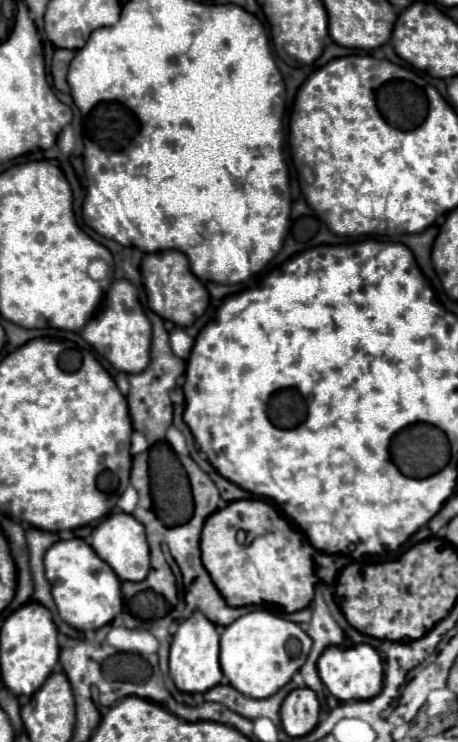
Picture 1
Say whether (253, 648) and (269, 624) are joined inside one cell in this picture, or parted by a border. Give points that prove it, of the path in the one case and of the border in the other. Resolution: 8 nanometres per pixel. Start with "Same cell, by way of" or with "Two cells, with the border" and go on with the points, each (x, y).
Same cell, by way of (251, 646)

